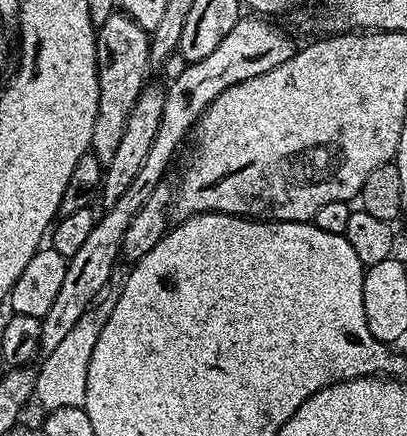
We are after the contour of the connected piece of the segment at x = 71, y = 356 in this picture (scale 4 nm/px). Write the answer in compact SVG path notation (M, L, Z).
M126 260L115 262L110 270L109 280L93 296L89 309L81 314L81 319L77 320L72 331L57 344L56 348L53 348L53 352L44 355L41 366L36 369L34 397L37 402L39 400L46 411L50 412L63 407L83 406L85 392L88 391L89 359L93 354L93 347L97 344L101 328L109 320L113 314L113 309L116 308L117 302L121 298L121 292L124 291L131 268L132 263Z

